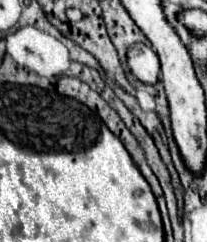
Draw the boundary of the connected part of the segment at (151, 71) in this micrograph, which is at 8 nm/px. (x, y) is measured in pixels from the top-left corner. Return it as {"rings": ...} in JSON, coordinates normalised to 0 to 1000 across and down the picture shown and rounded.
{"rings":[[[652,178],[643,194],[623,194],[614,269],[623,269],[643,318],[671,326],[681,343],[749,351],[768,335],[768,293],[778,293],[768,236],[700,178]]]}

